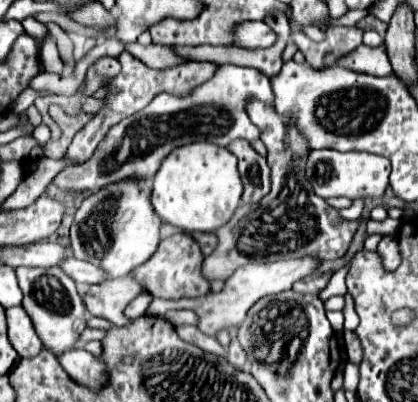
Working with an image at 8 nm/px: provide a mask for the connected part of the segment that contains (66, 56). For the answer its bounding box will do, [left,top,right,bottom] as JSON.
[46,24,76,69]

